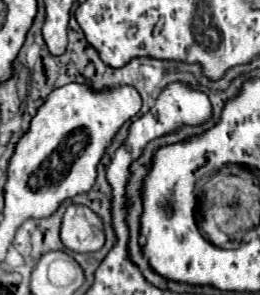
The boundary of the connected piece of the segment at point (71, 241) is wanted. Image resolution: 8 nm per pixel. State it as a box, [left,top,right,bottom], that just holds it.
[61,205,103,253]

